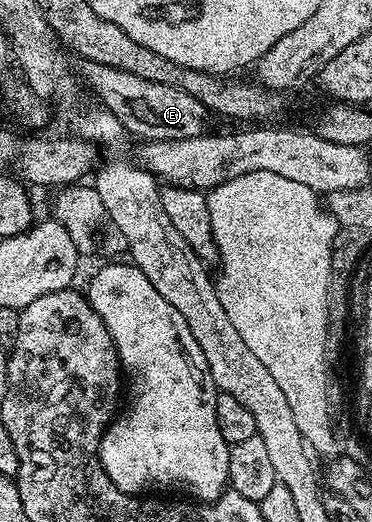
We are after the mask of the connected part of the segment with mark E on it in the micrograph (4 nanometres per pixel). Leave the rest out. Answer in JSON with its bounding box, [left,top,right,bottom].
[73,56,208,141]

